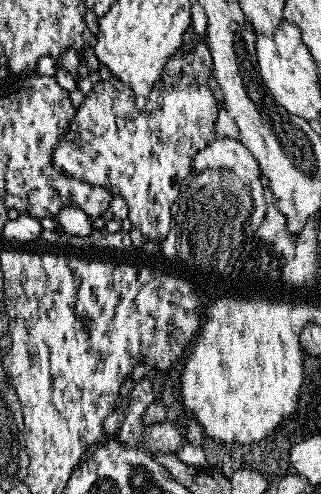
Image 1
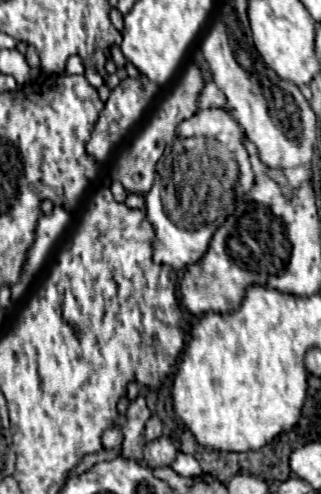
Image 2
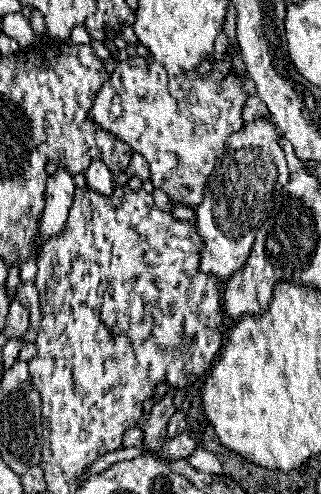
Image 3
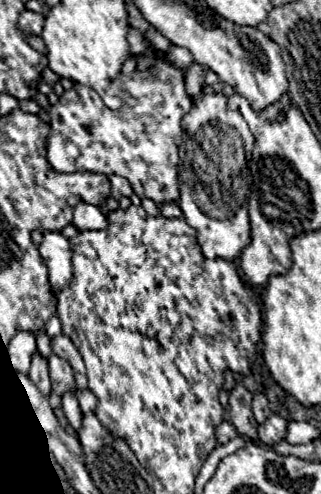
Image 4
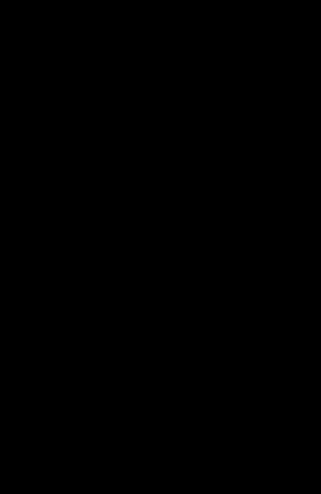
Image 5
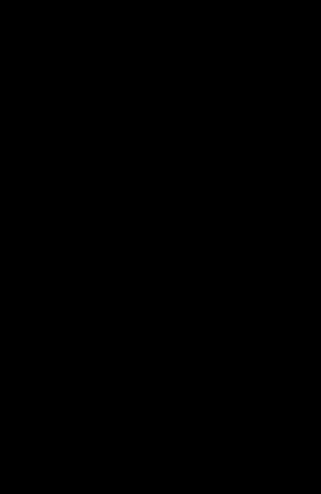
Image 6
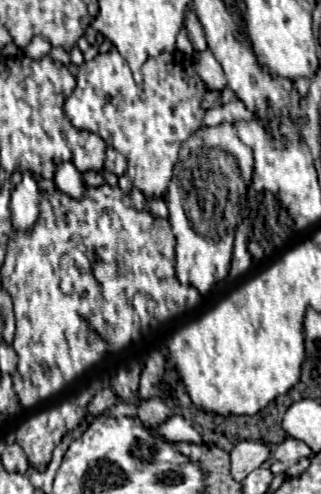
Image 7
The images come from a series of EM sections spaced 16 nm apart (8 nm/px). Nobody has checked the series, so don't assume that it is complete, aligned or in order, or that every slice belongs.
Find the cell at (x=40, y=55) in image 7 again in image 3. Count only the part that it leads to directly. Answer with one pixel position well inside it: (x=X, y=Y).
(x=80, y=37)

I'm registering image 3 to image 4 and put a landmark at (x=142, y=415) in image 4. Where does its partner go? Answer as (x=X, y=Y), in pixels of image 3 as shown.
(x=65, y=385)

